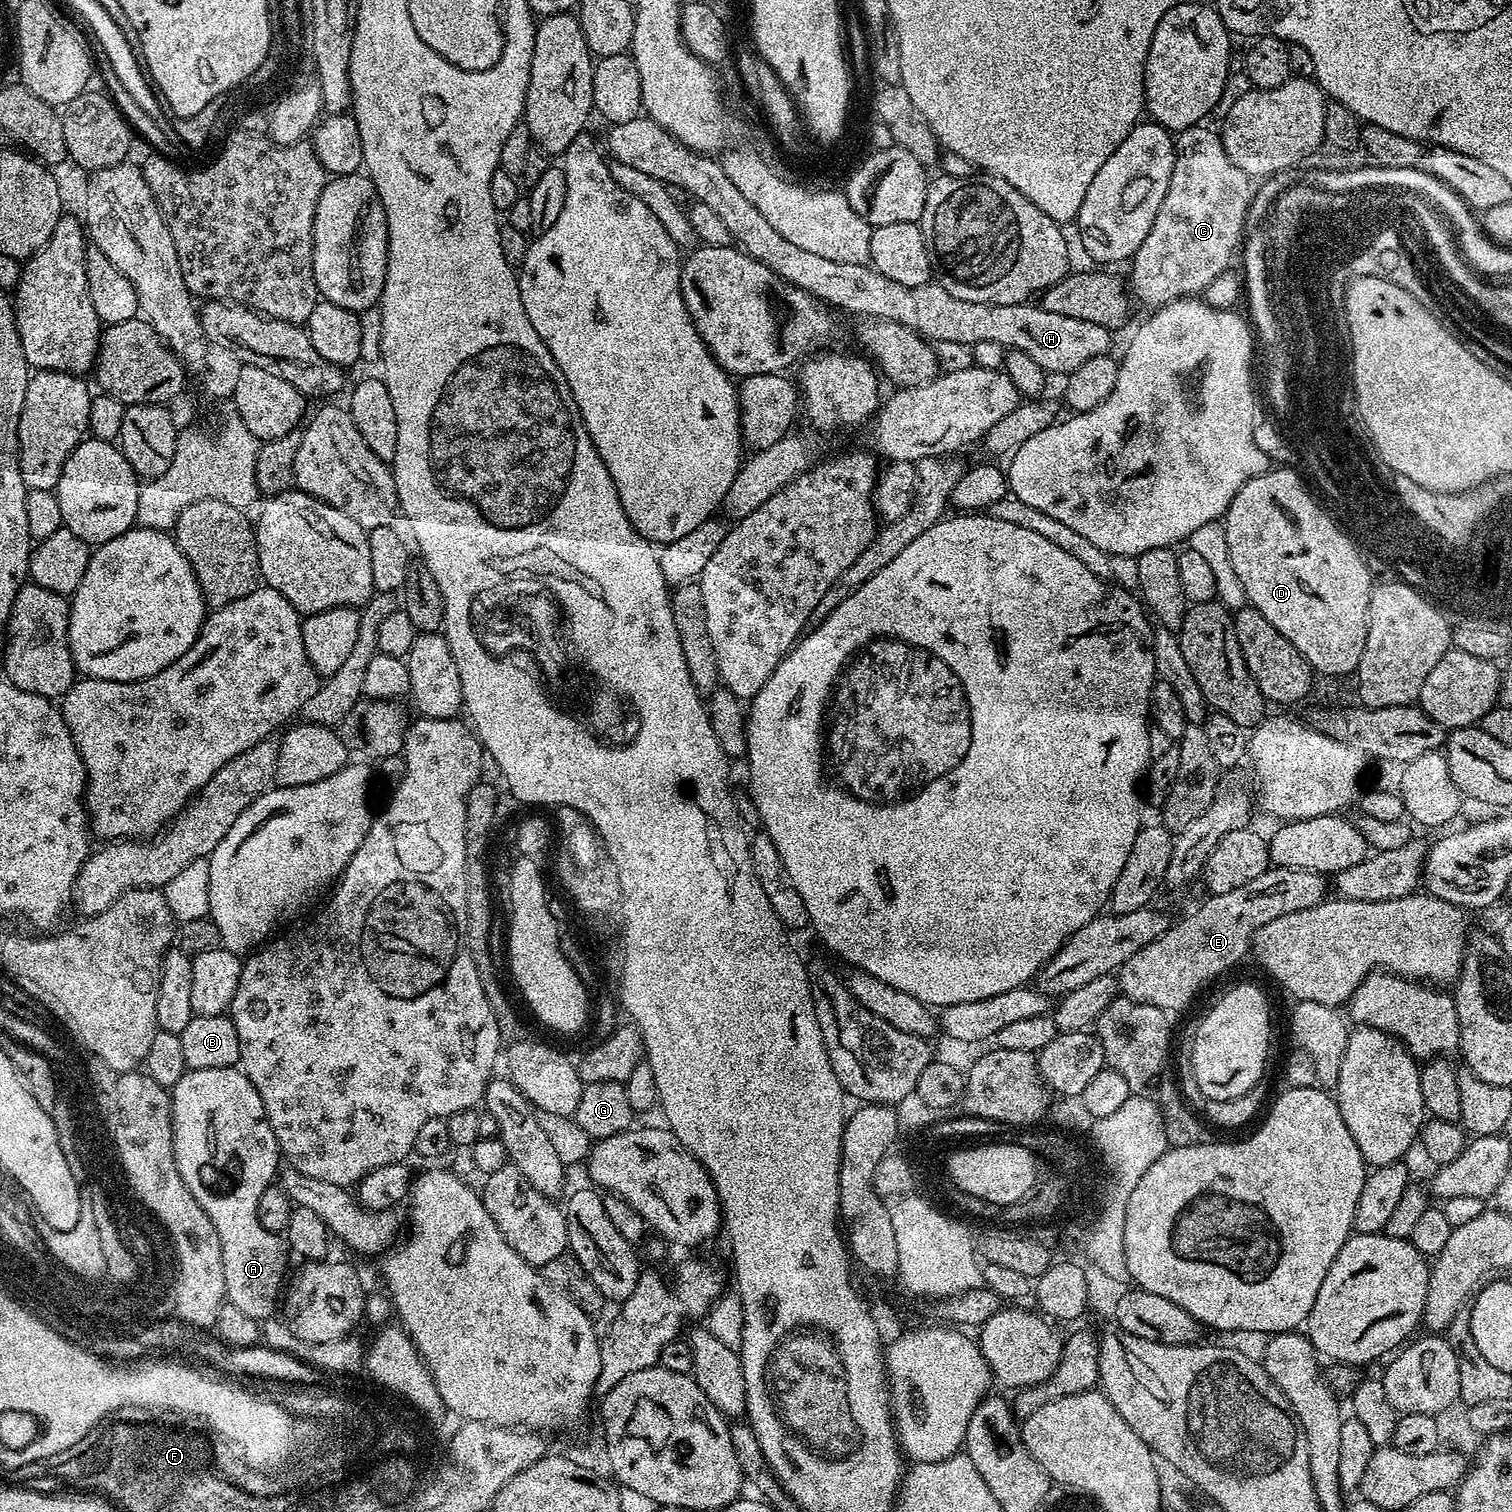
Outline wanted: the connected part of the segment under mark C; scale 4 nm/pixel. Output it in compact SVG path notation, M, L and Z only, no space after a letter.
M1203 123L1190 126L1186 130L1182 130L1175 137L1176 141L1176 161L1174 162L1174 174L1170 174L1170 186L1166 190L1166 198L1162 198L1162 206L1158 210L1158 218L1154 218L1154 226L1150 226L1150 234L1146 234L1146 242L1142 242L1142 246L1138 246L1136 255L1130 261L1132 267L1132 284L1130 280L1130 292L1133 297L1136 296L1142 303L1148 307L1148 310L1155 310L1170 304L1175 300L1185 298L1199 297L1206 290L1206 286L1210 286L1210 282L1214 282L1214 278L1218 278L1218 274L1229 271L1233 267L1232 255L1237 255L1238 249L1241 247L1242 241L1245 239L1244 219L1248 216L1248 207L1252 204L1252 184L1253 177L1248 176L1242 170L1238 170L1238 166L1234 166L1234 162L1230 162L1230 158L1224 149L1224 142L1219 131L1216 132L1212 128L1204 128Z

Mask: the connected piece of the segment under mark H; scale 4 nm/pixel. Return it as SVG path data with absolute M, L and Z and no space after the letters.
M644 114L635 116L630 122L611 125L607 130L606 152L615 163L643 170L645 174L650 174L650 178L658 178L676 190L681 188L689 192L692 200L710 206L722 218L741 251L778 274L785 285L806 290L833 309L853 312L859 318L900 323L929 342L945 340L970 345L998 342L1006 350L1028 354L1048 374L1073 372L1090 358L1105 355L1111 349L1108 347L1112 344L1113 333L1109 329L1094 322L1066 318L1066 314L1054 314L1036 302L1014 306L966 302L962 298L954 298L954 294L950 294L939 282L929 282L917 288L902 286L902 282L893 282L868 264L830 262L830 258L821 258L810 250L802 250L802 246L794 246L794 242L782 238L782 234L778 234L778 230L766 222L758 208L745 199L730 182L719 159L703 152L690 151L682 146L682 142L662 130L658 122L649 120Z

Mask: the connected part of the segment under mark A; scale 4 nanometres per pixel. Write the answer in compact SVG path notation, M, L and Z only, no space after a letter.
M239 1067L185 1071L184 1077L170 1090L170 1095L172 1097L172 1150L174 1162L178 1166L178 1174L182 1174L182 1182L186 1182L190 1194L194 1194L194 1198L198 1198L198 1206L202 1206L202 1210L206 1210L206 1214L210 1214L210 1222L214 1222L214 1230L218 1230L218 1242L222 1246L222 1270L226 1278L224 1295L227 1303L238 1306L238 1309L242 1310L243 1314L249 1315L250 1318L259 1322L275 1317L278 1312L278 1305L282 1300L282 1289L286 1284L284 1271L288 1268L290 1252L286 1247L285 1241L277 1233L266 1230L258 1222L258 1198L262 1198L262 1190L273 1187L274 1181L278 1176L278 1169L282 1164L282 1153L279 1146L276 1145L274 1130L266 1118L266 1110L262 1106L262 1098L258 1094L256 1087L249 1082L247 1076L244 1075Z

